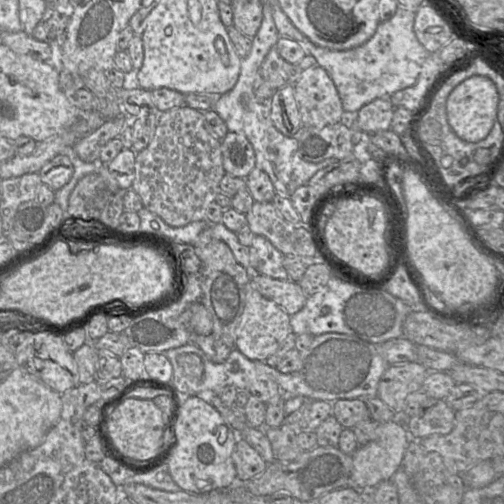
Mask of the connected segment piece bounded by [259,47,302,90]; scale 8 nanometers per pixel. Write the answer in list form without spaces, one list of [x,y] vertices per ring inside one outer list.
[[[275,47],[267,54],[259,69],[259,75],[276,90],[293,85],[301,72],[295,64],[284,60]]]

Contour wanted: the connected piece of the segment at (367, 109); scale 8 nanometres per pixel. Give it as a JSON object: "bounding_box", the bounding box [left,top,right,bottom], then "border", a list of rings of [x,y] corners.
{"bounding_box":[356,98,393,133],"border":[[[377,98],[356,112],[357,127],[367,133],[390,130],[393,113],[389,99]]]}

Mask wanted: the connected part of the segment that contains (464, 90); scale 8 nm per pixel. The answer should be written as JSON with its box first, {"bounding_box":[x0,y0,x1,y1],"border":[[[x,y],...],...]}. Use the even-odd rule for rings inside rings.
{"bounding_box":[448,76,499,142],"border":[[[473,76],[458,84],[448,95],[448,123],[456,135],[466,142],[479,142],[491,132],[496,118],[499,94],[495,83],[485,76]]]}

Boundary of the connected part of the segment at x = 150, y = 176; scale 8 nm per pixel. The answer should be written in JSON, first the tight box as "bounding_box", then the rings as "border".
{"bounding_box":[131,104,253,227],"border":[[[184,104],[180,107],[160,113],[158,124],[157,124],[156,131],[155,131],[152,141],[145,149],[137,153],[136,163],[135,163],[135,179],[132,183],[131,188],[139,195],[144,205],[144,208],[158,215],[168,225],[173,226],[173,227],[182,227],[192,222],[206,220],[207,208],[213,202],[217,203],[222,208],[232,208],[231,204],[232,204],[232,198],[234,197],[234,195],[239,195],[241,198],[251,198],[251,196],[253,196],[252,195],[252,180],[249,179],[249,176],[251,174],[252,172],[247,177],[232,177],[231,175],[226,173],[223,167],[223,162],[222,162],[221,140],[216,138],[207,129],[206,124],[205,124],[204,112],[195,110]]]}

